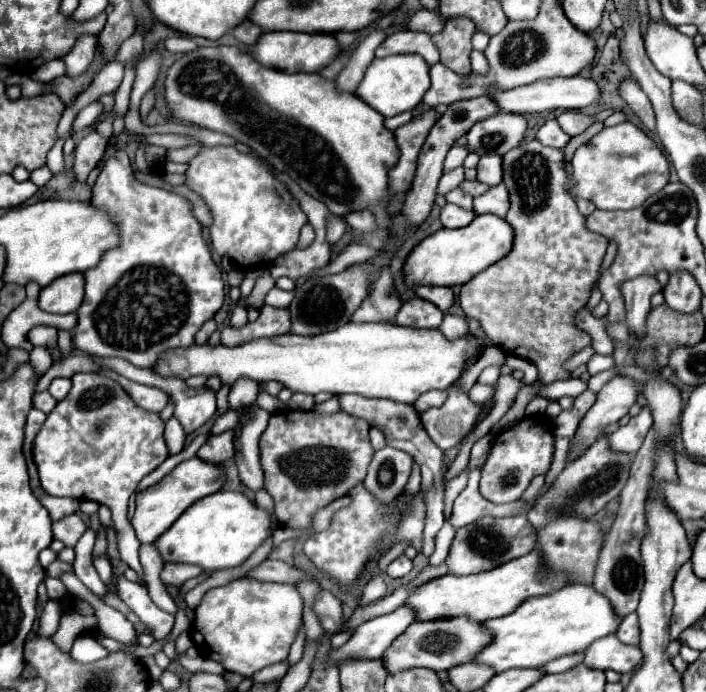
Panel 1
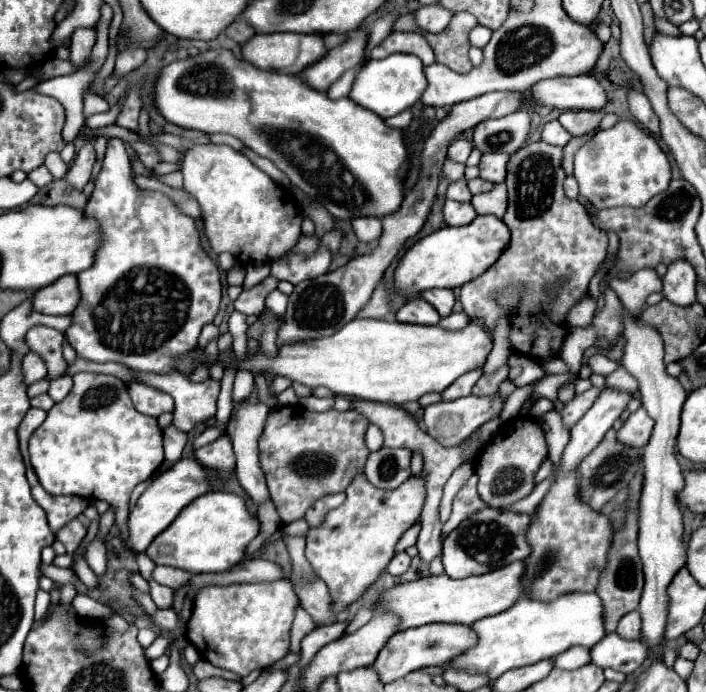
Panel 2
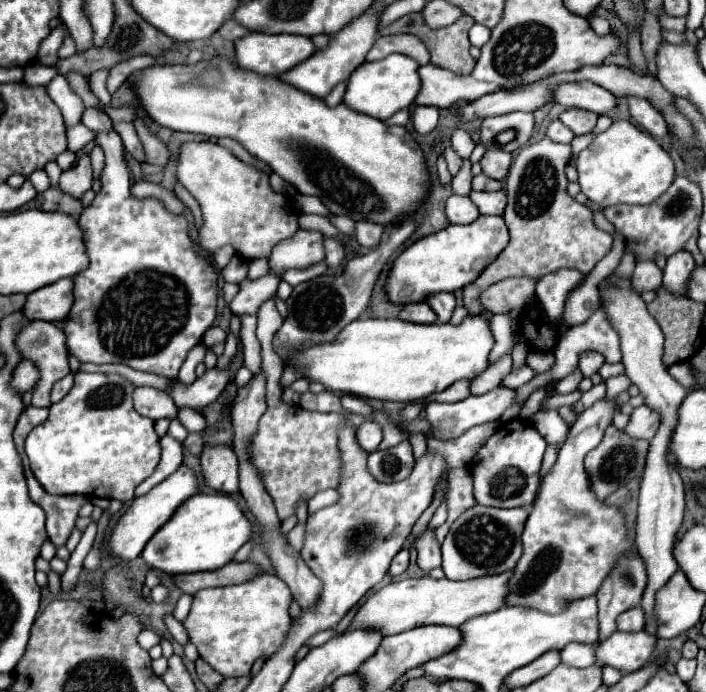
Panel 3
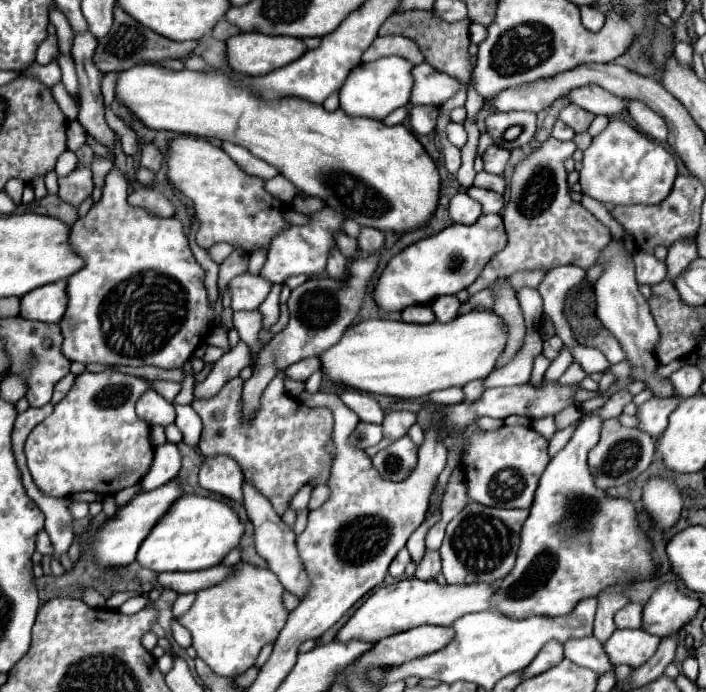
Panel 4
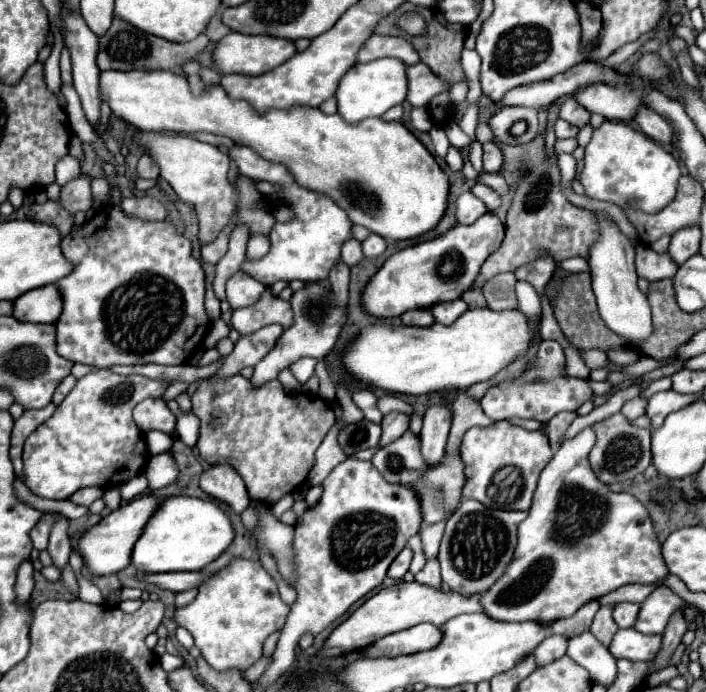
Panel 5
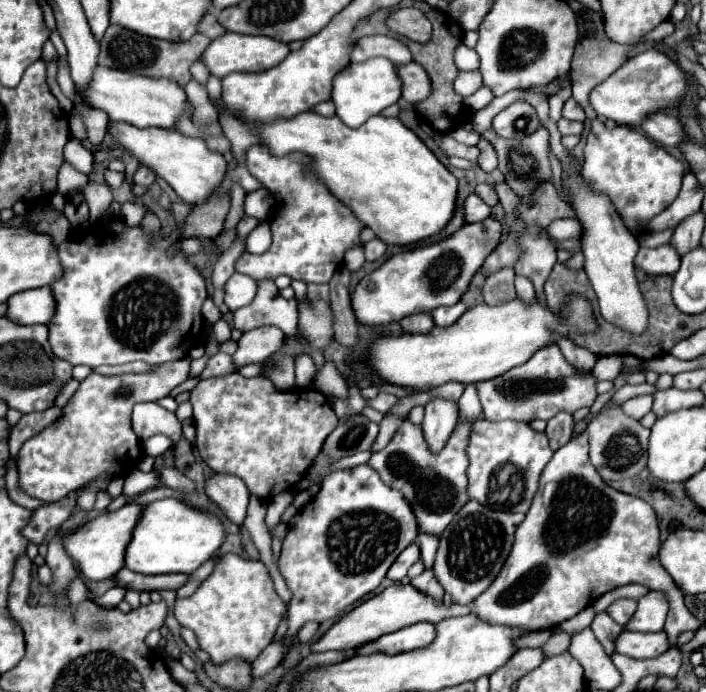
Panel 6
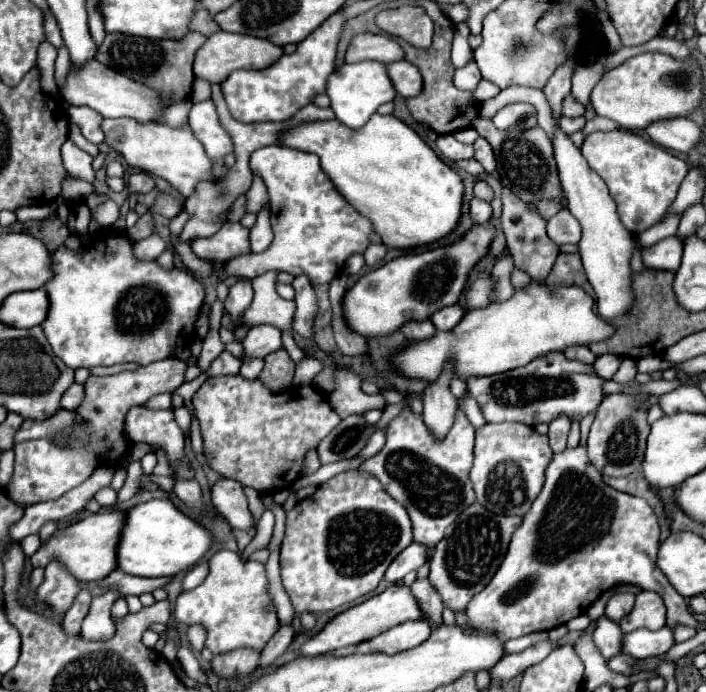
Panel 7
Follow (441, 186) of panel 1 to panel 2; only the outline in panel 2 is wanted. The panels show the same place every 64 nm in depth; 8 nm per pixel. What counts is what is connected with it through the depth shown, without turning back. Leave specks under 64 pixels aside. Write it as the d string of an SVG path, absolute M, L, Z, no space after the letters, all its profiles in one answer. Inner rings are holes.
M446 160L446 162L444 162L444 176L446 176L446 182L452 184L452 182L460 180L460 178L464 176L464 168L466 168L464 164L456 164L456 162Z

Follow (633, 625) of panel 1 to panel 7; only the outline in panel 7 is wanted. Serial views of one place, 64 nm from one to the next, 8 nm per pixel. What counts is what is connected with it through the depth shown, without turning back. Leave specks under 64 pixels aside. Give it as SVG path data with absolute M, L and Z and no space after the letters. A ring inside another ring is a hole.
M614 594L606 606L606 616L614 622L624 618L634 608L634 594Z

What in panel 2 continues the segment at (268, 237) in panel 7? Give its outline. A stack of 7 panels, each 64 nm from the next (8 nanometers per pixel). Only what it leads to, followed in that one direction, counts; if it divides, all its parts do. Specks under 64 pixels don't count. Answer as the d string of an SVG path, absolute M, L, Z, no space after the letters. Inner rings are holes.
M260 262L260 264L252 264L252 266L248 266L248 268L246 268L246 278L244 278L242 288L244 288L244 290L252 288L254 284L262 282L268 274L270 274L270 264L268 264L268 262Z

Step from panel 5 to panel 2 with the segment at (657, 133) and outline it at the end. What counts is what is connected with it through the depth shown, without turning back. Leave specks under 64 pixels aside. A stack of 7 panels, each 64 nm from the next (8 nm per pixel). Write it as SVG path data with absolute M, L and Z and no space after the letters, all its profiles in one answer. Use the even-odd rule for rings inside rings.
M630 88L628 90L628 106L630 106L630 112L632 116L646 128L650 130L652 134L658 134L660 132L660 122L652 110L652 106L648 104L648 98L636 90L636 88Z

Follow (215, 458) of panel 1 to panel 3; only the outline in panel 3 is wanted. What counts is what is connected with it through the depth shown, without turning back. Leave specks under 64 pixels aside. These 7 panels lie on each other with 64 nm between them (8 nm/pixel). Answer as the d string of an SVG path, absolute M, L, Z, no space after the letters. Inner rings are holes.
M226 444L206 446L200 452L204 482L226 494L238 492L238 458Z

